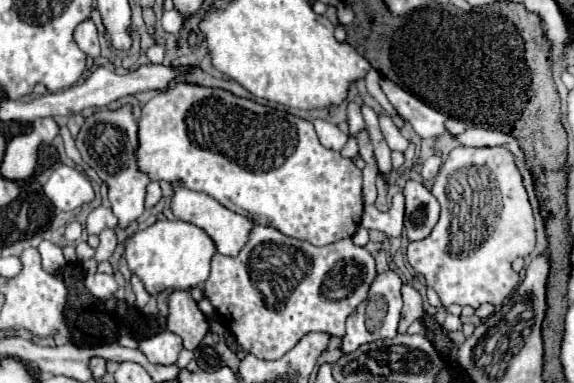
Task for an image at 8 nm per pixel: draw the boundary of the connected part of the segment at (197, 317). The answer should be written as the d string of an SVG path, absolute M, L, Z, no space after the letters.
M174 291L170 295L168 329L184 339L184 349L196 349L208 333L206 317L196 307L196 301L186 291Z

